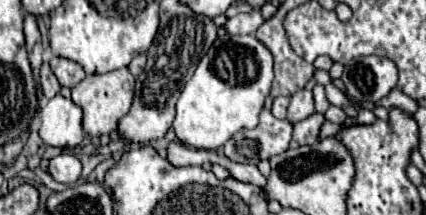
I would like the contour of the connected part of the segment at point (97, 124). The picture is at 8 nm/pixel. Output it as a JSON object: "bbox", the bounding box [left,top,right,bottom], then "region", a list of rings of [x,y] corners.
{"bbox":[72,68,134,136],"region":[[[120,68],[120,70],[114,70],[114,72],[106,72],[106,74],[86,76],[80,84],[76,84],[72,88],[72,100],[84,112],[84,118],[82,118],[84,132],[90,134],[90,136],[112,134],[118,120],[130,110],[132,96],[134,96],[134,76],[130,74],[128,68]]]}

